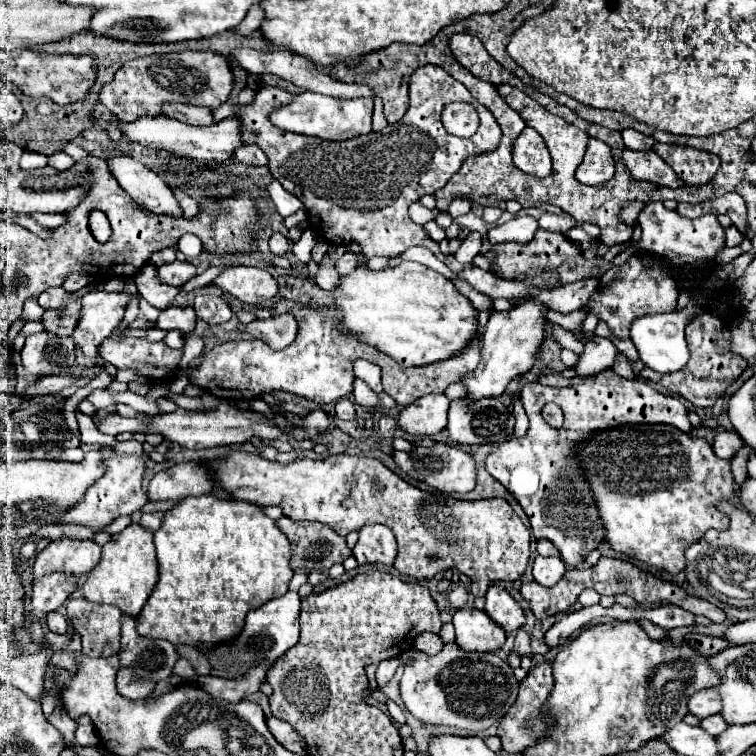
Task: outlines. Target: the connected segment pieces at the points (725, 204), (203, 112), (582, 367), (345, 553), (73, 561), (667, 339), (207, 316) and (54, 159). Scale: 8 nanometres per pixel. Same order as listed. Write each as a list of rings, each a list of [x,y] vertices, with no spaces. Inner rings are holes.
[[[730,192],[730,194],[724,194],[720,198],[712,198],[706,202],[706,212],[710,214],[728,214],[734,222],[734,226],[744,232],[748,228],[748,222],[746,222],[746,204],[742,200],[740,194],[736,192]]]
[[[166,104],[164,116],[192,124],[192,126],[212,126],[212,110],[206,108],[194,108],[194,106],[178,106],[178,104]]]
[[[594,336],[592,340],[586,342],[586,350],[574,368],[578,370],[580,376],[594,376],[604,370],[610,370],[618,354],[620,354],[618,348],[608,338]]]
[[[280,516],[276,526],[292,544],[290,564],[294,570],[328,570],[352,554],[352,550],[346,546],[346,538],[334,534],[330,526],[322,526],[320,522],[296,522]]]
[[[58,538],[52,540],[38,556],[34,564],[34,578],[62,570],[70,574],[88,574],[102,558],[102,548],[94,540]]]
[[[698,294],[698,296],[692,296],[690,304],[680,310],[680,312],[670,312],[670,314],[654,314],[654,316],[646,316],[646,318],[638,318],[638,322],[634,322],[630,334],[632,334],[632,342],[634,346],[638,348],[640,352],[640,358],[642,362],[656,370],[656,372],[676,372],[676,370],[682,370],[688,360],[690,360],[690,350],[688,350],[688,344],[684,340],[684,328],[688,324],[688,318],[690,316],[698,316],[702,314],[704,306],[704,296]]]
[[[196,296],[196,316],[208,324],[222,324],[232,318],[230,304],[222,296]]]
[[[58,152],[58,154],[48,156],[48,164],[54,166],[54,168],[58,168],[58,170],[68,170],[68,168],[74,164],[74,160],[72,160],[68,154]]]

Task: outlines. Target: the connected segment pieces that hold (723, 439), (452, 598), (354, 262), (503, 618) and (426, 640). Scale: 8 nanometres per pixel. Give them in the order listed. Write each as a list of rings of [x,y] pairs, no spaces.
[[[716,432],[716,438],[714,438],[714,454],[718,458],[724,458],[724,460],[732,460],[732,456],[744,446],[742,438],[736,434],[736,432]]]
[[[454,586],[448,592],[448,604],[450,604],[450,608],[462,608],[462,606],[466,606],[466,600],[468,600],[468,592],[466,592],[464,586]]]
[[[346,252],[338,262],[336,262],[336,270],[344,276],[344,274],[350,274],[356,266],[358,266],[358,258],[360,256],[356,256],[356,254],[352,254],[352,252]]]
[[[500,584],[490,586],[490,590],[486,592],[486,608],[484,610],[506,632],[518,630],[526,624],[526,614],[522,610],[522,606]]]
[[[430,632],[420,634],[414,642],[414,648],[418,648],[420,652],[426,652],[426,654],[438,654],[442,650],[442,646],[444,646],[442,638],[436,634],[430,634]]]

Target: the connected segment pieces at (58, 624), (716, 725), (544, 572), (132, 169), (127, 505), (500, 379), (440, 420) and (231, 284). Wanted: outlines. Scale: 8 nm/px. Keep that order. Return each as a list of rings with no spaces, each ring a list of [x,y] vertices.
[[[48,612],[46,624],[48,624],[50,632],[54,632],[54,634],[66,634],[66,630],[68,630],[68,620],[60,612]]]
[[[714,714],[714,716],[704,718],[702,724],[700,724],[700,728],[704,728],[708,734],[718,736],[718,734],[722,734],[722,732],[728,728],[728,724],[726,724],[726,720],[722,718],[722,714]]]
[[[536,556],[534,560],[534,580],[542,586],[554,586],[566,572],[566,566],[560,558]]]
[[[114,154],[106,158],[106,162],[114,178],[134,202],[146,210],[152,210],[154,214],[170,214],[174,218],[182,216],[182,208],[168,184],[140,160],[124,154]]]
[[[120,454],[120,456],[110,458],[106,462],[106,474],[86,492],[84,502],[70,508],[62,516],[60,522],[76,522],[76,524],[102,528],[122,514],[134,514],[136,510],[140,510],[148,502],[148,496],[142,490],[142,476],[144,476],[144,462],[142,462],[140,456]]]
[[[512,298],[510,302],[514,304],[512,310],[490,314],[482,336],[482,362],[478,370],[462,378],[462,384],[470,392],[468,400],[500,396],[512,378],[526,374],[538,360],[538,352],[546,340],[544,326],[548,322],[548,306],[534,298]]]
[[[426,394],[400,412],[398,426],[412,436],[434,436],[448,424],[448,402],[444,394]]]
[[[230,266],[216,280],[214,286],[236,296],[246,304],[262,304],[278,294],[278,282],[266,268]]]

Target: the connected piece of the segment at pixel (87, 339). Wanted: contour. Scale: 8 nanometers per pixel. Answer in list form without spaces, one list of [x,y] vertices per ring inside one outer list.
[[[94,290],[82,296],[82,318],[72,334],[76,346],[90,358],[98,358],[100,344],[122,322],[128,302],[134,298],[130,292],[104,292]]]

